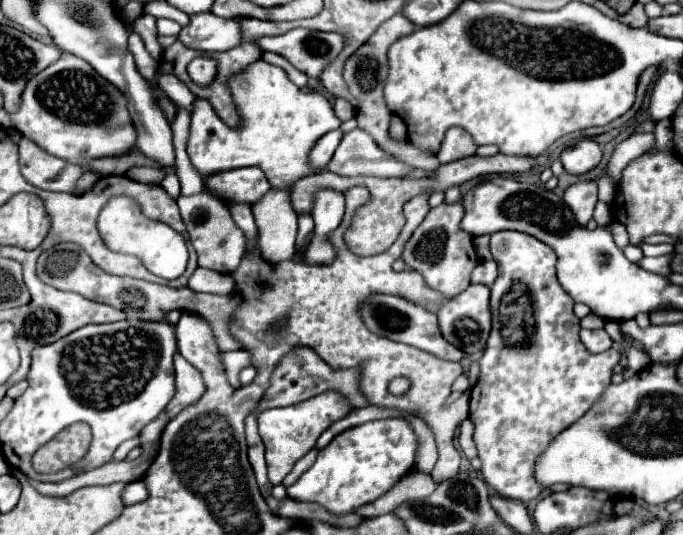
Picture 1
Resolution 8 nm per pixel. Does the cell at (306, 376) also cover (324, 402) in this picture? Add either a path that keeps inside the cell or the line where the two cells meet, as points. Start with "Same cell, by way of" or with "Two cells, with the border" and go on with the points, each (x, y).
Two cells, with the border (258, 412), (262, 412), (266, 408), (290, 407), (328, 390), (335, 390), (342, 394), (354, 408)

